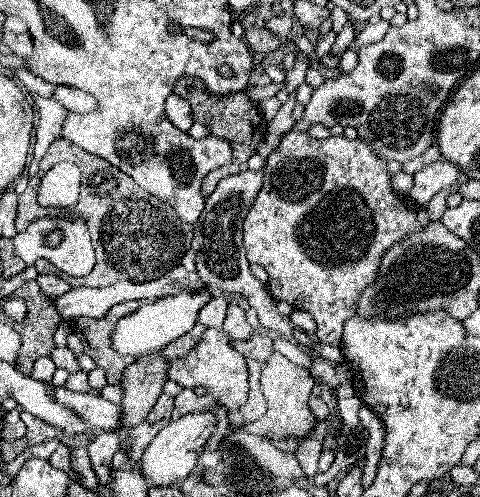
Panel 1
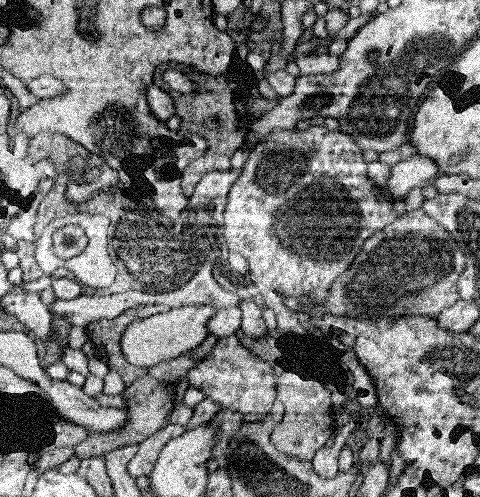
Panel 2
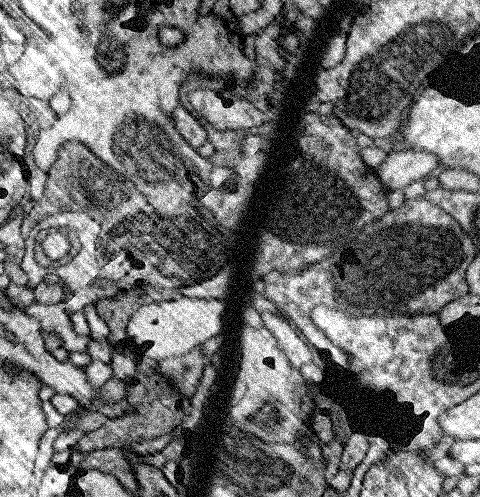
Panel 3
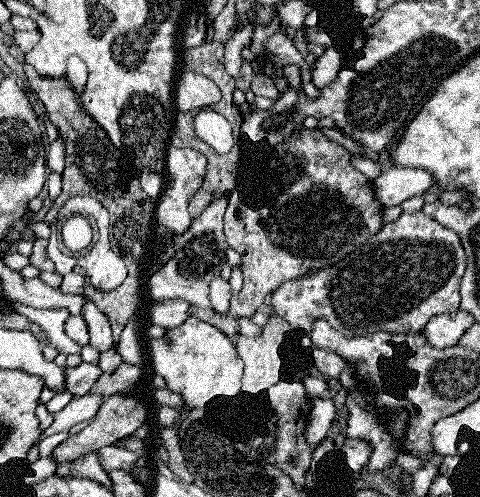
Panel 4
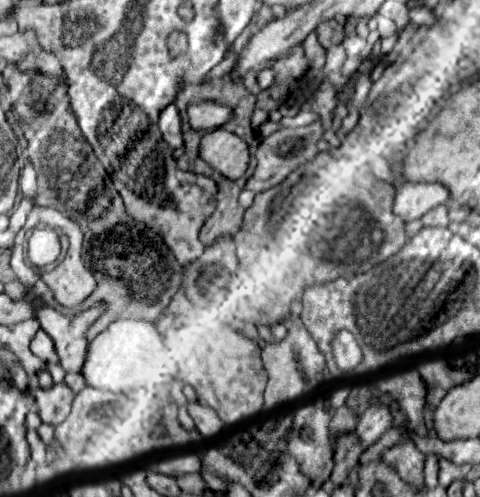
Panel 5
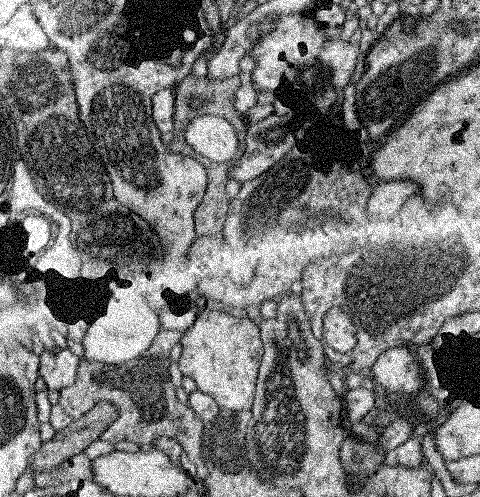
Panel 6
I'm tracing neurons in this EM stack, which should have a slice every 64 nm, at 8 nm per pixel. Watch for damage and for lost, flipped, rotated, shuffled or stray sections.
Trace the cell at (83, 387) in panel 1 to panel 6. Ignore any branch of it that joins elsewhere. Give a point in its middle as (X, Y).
(58, 367)

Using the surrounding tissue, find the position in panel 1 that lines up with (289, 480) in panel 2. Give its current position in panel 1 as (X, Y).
(271, 472)

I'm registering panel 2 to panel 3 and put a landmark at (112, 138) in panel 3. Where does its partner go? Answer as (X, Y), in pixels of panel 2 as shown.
(86, 115)

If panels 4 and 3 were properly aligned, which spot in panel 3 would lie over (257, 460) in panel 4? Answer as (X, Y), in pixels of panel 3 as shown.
(264, 447)

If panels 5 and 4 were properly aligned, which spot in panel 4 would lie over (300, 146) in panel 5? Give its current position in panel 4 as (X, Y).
(275, 125)

